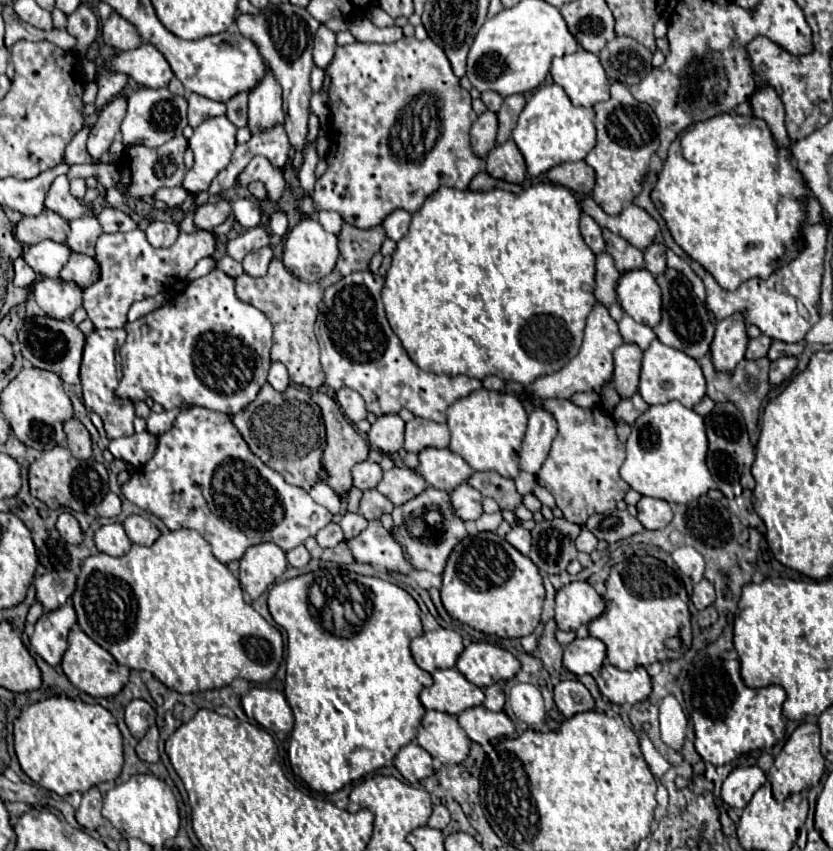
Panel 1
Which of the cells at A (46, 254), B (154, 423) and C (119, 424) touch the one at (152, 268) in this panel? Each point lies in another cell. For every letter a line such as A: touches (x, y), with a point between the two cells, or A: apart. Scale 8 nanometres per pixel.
A: apart
B: apart
C: touches (109, 328)

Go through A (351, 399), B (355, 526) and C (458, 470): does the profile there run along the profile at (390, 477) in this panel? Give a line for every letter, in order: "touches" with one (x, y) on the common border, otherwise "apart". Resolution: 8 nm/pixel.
A: apart
B: apart
C: touches (421, 477)

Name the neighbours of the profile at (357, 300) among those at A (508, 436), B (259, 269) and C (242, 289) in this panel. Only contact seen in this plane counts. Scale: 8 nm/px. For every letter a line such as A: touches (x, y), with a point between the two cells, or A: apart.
A: touches (458, 400)
B: apart
C: touches (315, 334)

